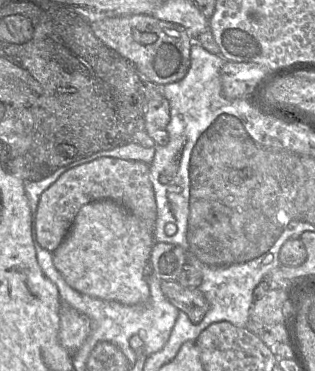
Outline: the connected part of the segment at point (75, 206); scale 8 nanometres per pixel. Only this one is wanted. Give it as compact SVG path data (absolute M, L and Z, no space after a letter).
M103 157L68 170L41 194L35 214L35 233L39 245L53 253L64 240L81 207L103 199L126 207L152 227L154 235L157 203L150 180L150 165L142 161Z

